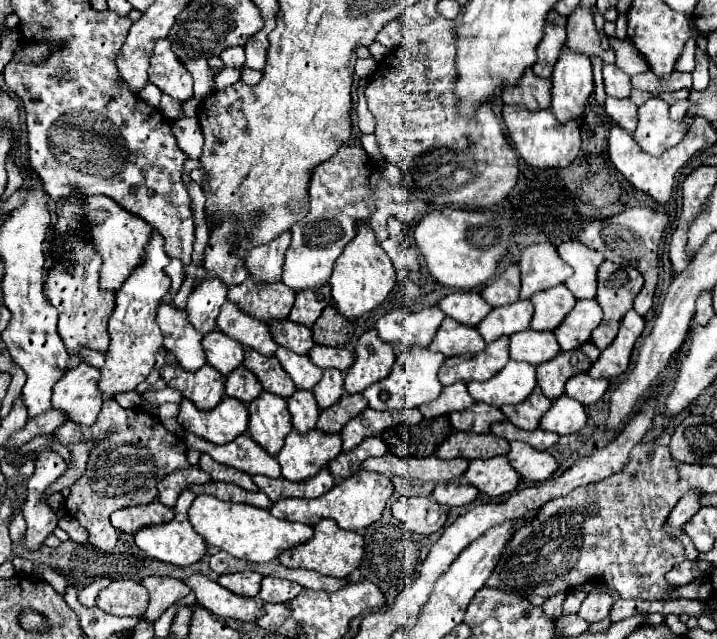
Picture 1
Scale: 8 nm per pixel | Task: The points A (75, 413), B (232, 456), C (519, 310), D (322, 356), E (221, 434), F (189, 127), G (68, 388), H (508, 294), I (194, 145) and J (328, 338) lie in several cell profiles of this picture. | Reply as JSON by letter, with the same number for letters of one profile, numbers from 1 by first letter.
{"A":1,"B":2,"C":3,"D":4,"E":5,"F":6,"G":1,"H":7,"I":6,"J":8}

